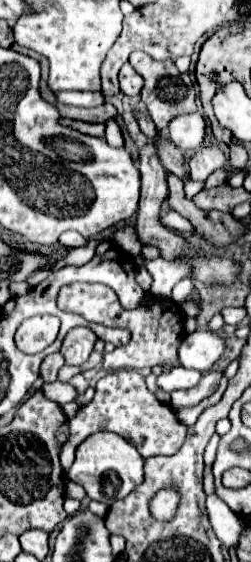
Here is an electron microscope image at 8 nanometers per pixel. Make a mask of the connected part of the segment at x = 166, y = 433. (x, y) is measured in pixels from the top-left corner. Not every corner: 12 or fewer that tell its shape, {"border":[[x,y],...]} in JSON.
{"border":[[134,369],[104,375],[60,453],[114,431],[142,457],[174,455],[186,425]]}

